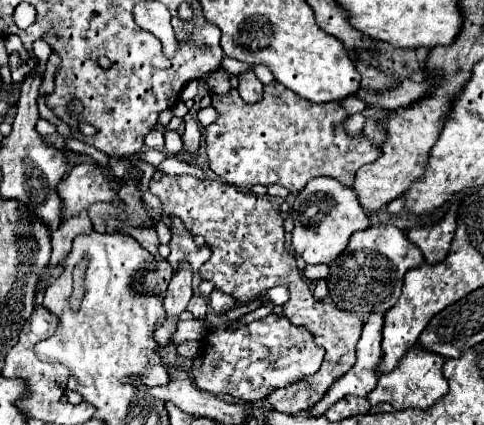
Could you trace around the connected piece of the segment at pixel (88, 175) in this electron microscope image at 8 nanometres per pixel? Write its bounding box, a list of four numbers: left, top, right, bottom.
[57,165,119,219]

